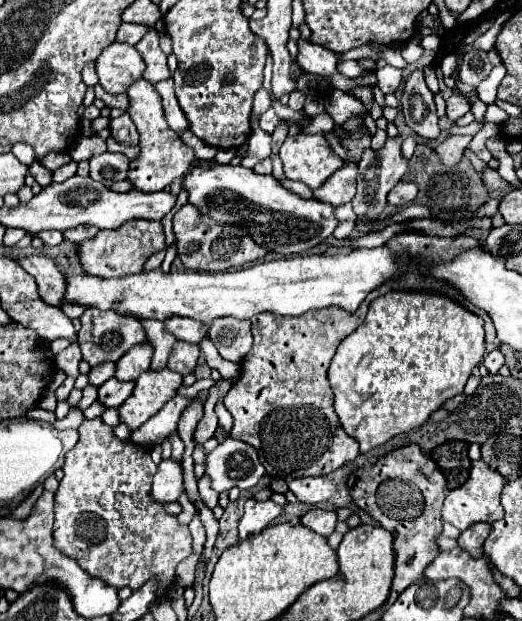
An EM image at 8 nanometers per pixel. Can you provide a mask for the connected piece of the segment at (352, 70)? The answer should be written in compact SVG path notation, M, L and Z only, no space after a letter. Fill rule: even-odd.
M339 61L339 63L337 63L337 71L343 73L345 77L355 79L355 77L359 77L365 69L359 67L359 63L355 63L355 61Z

